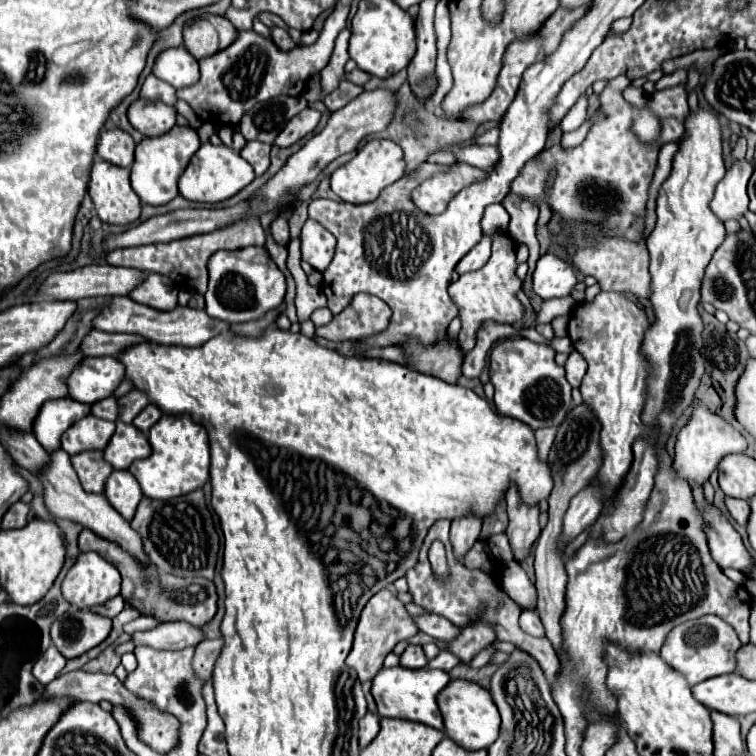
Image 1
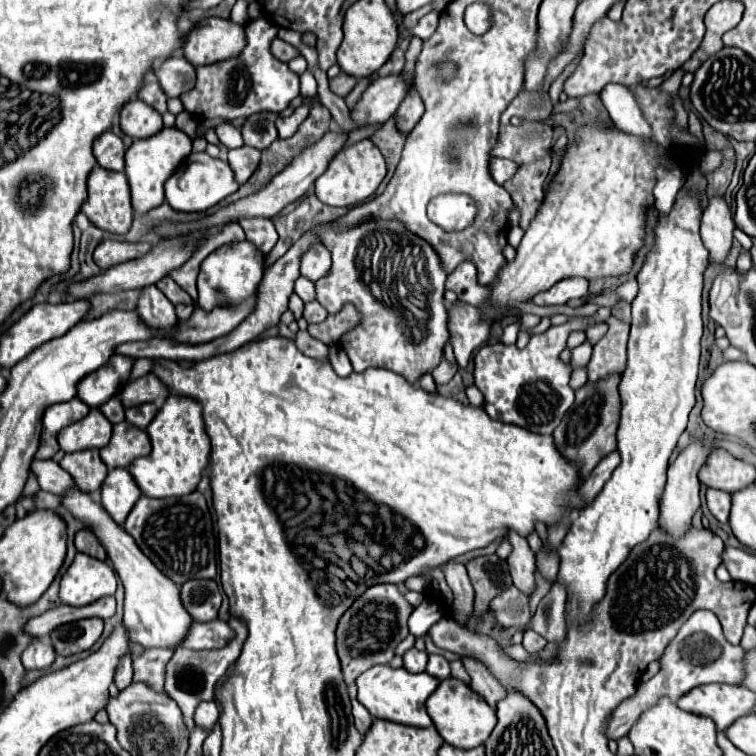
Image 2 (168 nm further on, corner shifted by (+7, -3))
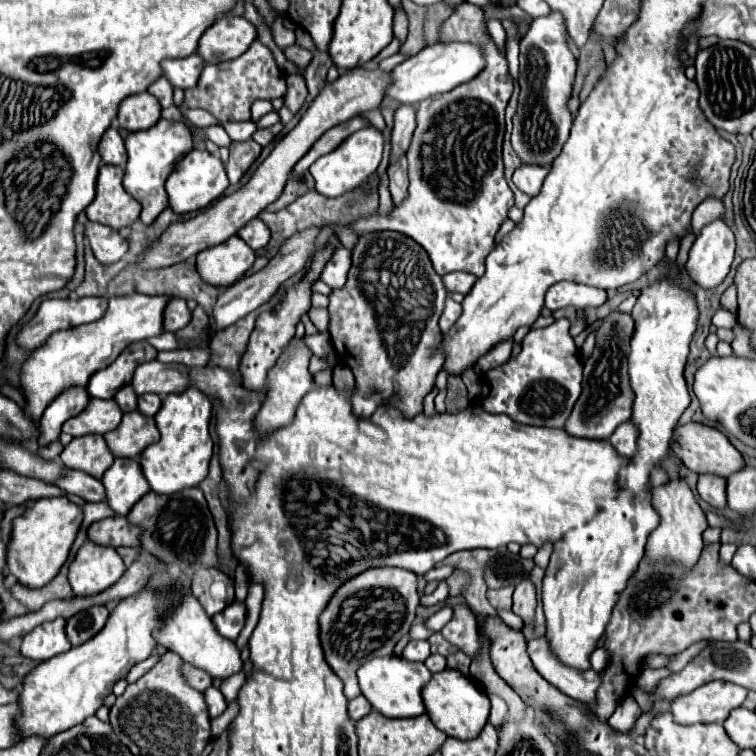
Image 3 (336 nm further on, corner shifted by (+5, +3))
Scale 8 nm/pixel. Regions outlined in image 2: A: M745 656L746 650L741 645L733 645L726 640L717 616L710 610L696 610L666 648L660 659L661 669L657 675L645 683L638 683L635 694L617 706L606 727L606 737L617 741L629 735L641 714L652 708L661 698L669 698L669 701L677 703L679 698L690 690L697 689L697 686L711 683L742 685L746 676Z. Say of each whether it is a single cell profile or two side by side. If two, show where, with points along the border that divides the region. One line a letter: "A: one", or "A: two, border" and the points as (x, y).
A: one

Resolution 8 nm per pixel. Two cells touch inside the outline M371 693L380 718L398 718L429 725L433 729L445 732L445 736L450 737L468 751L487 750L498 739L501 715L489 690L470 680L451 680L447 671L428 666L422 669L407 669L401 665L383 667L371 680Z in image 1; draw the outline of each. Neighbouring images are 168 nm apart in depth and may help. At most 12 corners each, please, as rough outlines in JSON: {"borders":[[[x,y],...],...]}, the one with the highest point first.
{"borders":[[[383,667],[371,680],[380,718],[445,732],[437,697],[449,672]],[[450,680],[437,697],[445,736],[487,750],[501,715],[489,690]]]}

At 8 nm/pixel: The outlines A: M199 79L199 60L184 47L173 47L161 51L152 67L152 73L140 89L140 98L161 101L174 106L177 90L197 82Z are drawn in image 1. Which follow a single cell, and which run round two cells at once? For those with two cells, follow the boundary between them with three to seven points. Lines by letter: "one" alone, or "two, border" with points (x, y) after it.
A: two, border (151, 73), (167, 82), (176, 90)

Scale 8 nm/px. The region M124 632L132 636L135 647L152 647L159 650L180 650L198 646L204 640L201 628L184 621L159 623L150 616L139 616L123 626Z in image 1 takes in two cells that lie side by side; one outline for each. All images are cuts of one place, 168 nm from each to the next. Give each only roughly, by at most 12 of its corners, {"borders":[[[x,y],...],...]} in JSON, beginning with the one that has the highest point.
{"borders":[[[139,616],[123,626],[132,636],[138,631],[148,631],[158,626],[159,620]],[[164,622],[132,635],[135,647],[180,650],[204,640],[201,628]]]}

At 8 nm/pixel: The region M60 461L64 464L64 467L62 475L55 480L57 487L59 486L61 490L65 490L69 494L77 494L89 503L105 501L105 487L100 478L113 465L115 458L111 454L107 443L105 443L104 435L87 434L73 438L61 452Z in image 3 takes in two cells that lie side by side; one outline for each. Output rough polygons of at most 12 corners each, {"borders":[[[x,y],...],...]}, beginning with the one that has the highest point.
{"borders":[[[104,435],[73,438],[61,452],[67,469],[100,479],[115,458]],[[63,467],[55,485],[89,503],[105,501],[100,479]]]}

